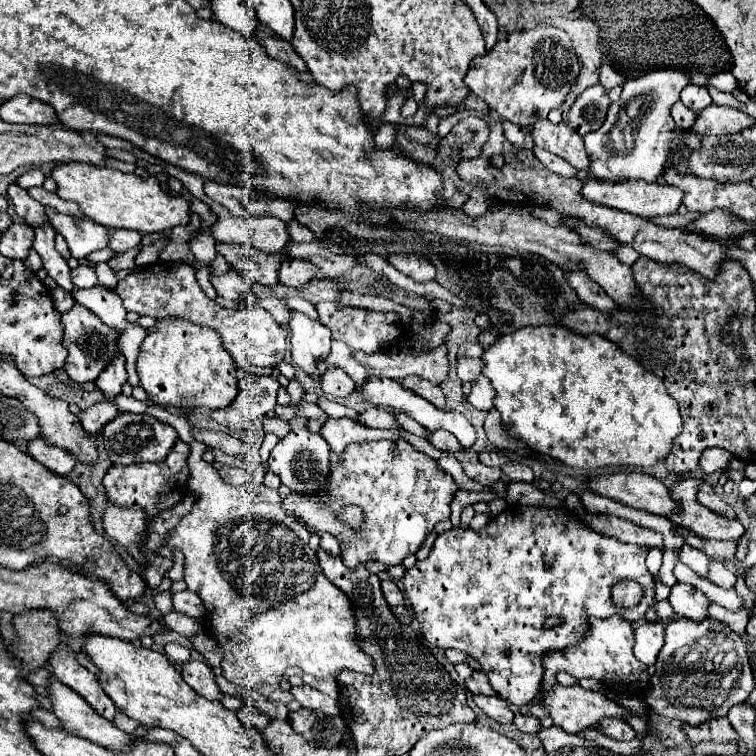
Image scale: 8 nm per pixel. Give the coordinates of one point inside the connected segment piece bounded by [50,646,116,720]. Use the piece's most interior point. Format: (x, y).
(64, 666)

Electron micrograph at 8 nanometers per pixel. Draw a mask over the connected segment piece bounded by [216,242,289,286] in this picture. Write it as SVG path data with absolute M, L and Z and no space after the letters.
M216 244L216 252L222 252L226 262L238 270L250 284L260 286L274 286L278 284L278 270L281 263L289 255L284 247L276 253L268 253L263 250L254 250L252 246L242 244Z

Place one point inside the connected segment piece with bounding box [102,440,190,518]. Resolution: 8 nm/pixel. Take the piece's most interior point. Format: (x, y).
(154, 486)

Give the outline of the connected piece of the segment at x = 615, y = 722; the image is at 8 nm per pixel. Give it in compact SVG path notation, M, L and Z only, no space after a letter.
M604 718L598 722L598 728L602 734L606 734L612 740L632 740L636 738L636 732L622 720L622 718Z

